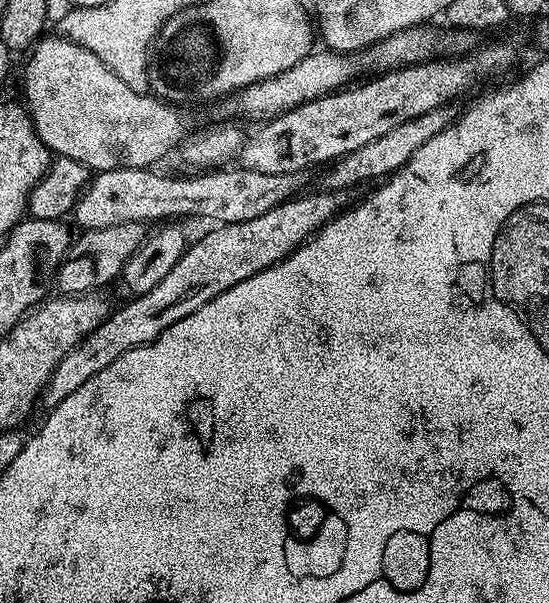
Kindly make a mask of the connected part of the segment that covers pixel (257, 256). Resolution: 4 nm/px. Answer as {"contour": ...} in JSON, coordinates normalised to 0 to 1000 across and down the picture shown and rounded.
{"contour":[[[574,317],[574,323],[550,320],[523,337],[503,340],[503,347],[488,347],[481,360],[459,360],[459,367],[435,370],[406,370],[383,380],[390,383],[377,390],[364,391],[355,403],[352,398],[328,433],[313,439],[299,466],[284,473],[284,479],[270,479],[270,486],[242,491],[235,498],[239,502],[226,504],[217,516],[215,511],[202,514],[184,539],[146,562],[115,592],[77,647],[75,673],[89,678],[109,672],[124,652],[138,652],[153,632],[175,625],[182,612],[197,612],[197,605],[204,605],[211,592],[233,585],[233,579],[277,567],[291,559],[291,552],[299,552],[299,546],[306,546],[306,539],[328,532],[328,526],[357,519],[364,506],[379,506],[386,493],[423,479],[423,473],[437,473],[437,466],[452,466],[452,459],[501,443],[557,398],[572,395],[577,383],[588,381],[632,342],[634,328],[628,317]]]}

